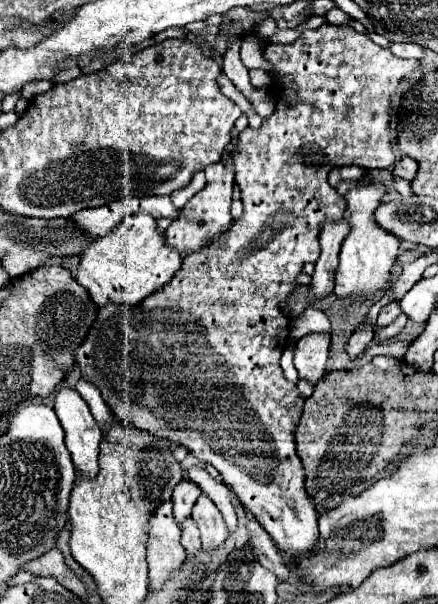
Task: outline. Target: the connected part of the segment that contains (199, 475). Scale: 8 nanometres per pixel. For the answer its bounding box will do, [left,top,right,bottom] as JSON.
[185,468,237,534]

